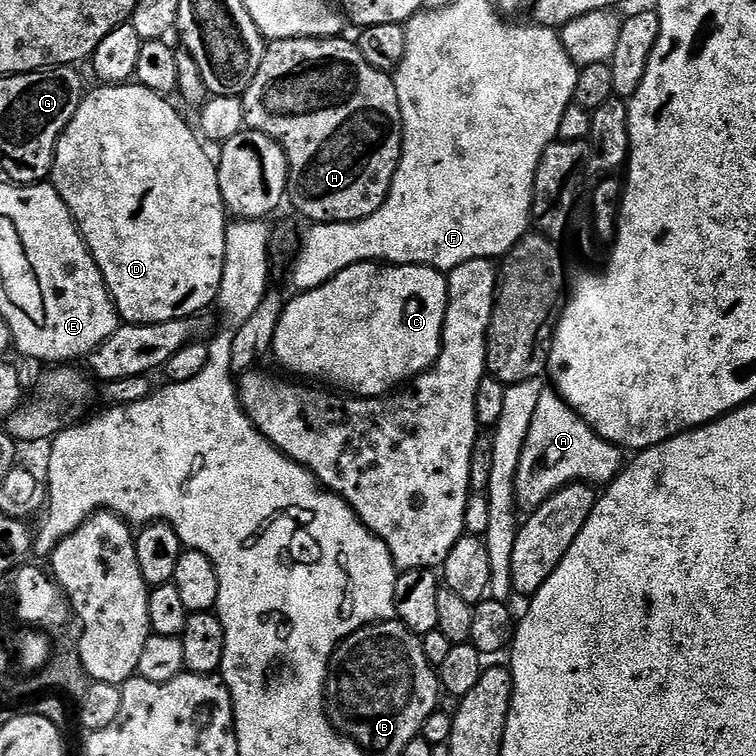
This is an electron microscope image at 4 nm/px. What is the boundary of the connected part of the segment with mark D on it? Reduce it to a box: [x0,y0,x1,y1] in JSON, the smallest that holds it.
[51,22,230,324]

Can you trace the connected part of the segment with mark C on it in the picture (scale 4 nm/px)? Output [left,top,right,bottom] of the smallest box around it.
[271,262,448,398]

